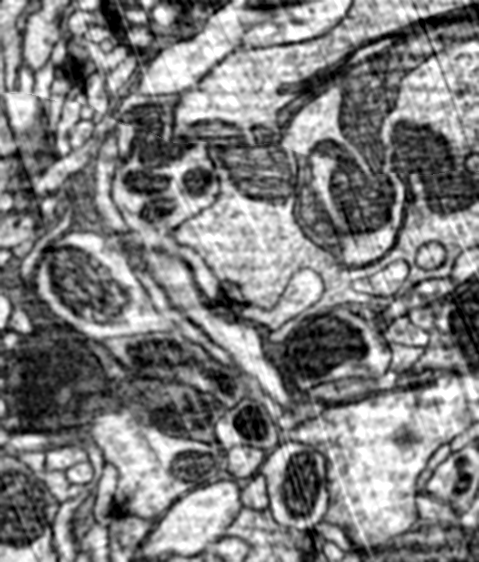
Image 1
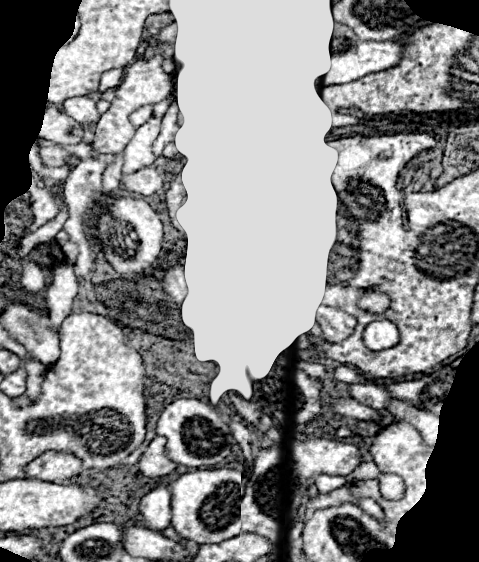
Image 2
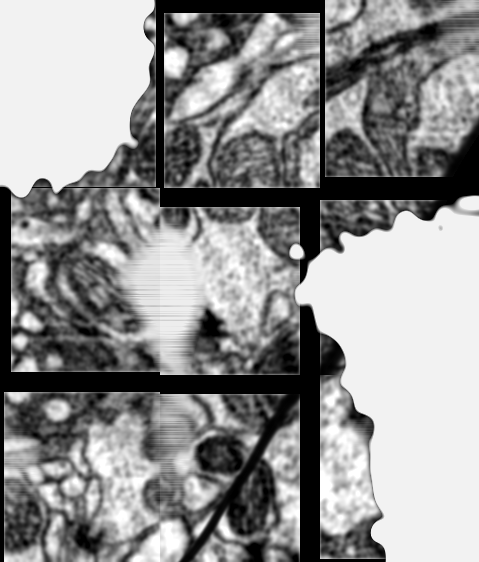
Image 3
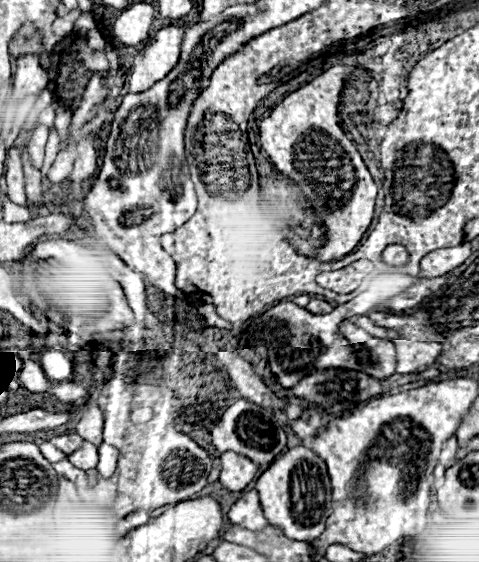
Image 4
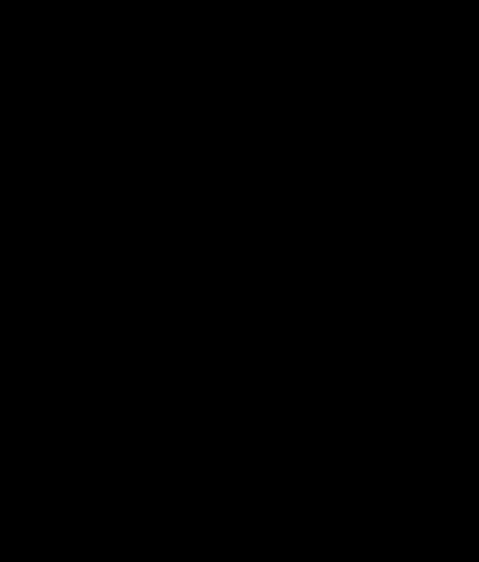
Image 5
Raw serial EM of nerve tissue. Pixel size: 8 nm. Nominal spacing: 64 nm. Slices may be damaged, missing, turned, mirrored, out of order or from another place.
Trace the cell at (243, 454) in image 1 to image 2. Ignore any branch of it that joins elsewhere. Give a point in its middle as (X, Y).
(153, 464)

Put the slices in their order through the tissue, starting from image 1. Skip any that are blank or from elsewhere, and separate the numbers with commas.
1, 3, 4, 2

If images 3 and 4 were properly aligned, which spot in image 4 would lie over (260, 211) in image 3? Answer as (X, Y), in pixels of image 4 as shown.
(255, 192)

